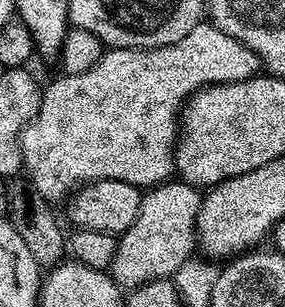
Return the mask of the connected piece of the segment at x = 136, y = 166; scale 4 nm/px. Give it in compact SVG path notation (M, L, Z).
M207 19L200 20L199 25L193 27L193 31L189 31L189 35L185 35L185 39L177 39L177 43L169 43L156 49L108 48L102 59L93 63L93 67L89 67L89 71L81 71L77 75L59 75L59 78L51 86L43 89L41 107L35 118L25 127L21 139L26 180L31 181L33 187L37 187L37 191L41 191L45 200L52 203L70 198L74 190L78 189L80 185L86 185L89 181L124 181L140 187L154 187L168 180L175 173L175 143L181 132L181 114L187 99L192 97L197 90L204 89L206 85L220 85L226 81L244 81L256 76L260 69L261 62L257 54L249 51L249 47L245 47L245 43L233 39Z

